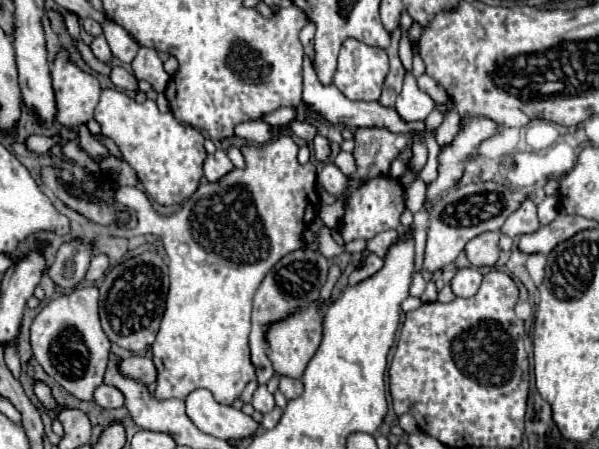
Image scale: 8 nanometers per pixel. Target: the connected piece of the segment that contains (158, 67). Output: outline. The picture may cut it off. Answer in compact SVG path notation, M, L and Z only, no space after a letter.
M140 48L130 66L138 80L146 80L154 86L156 92L164 92L170 76L164 72L162 60L154 48Z

